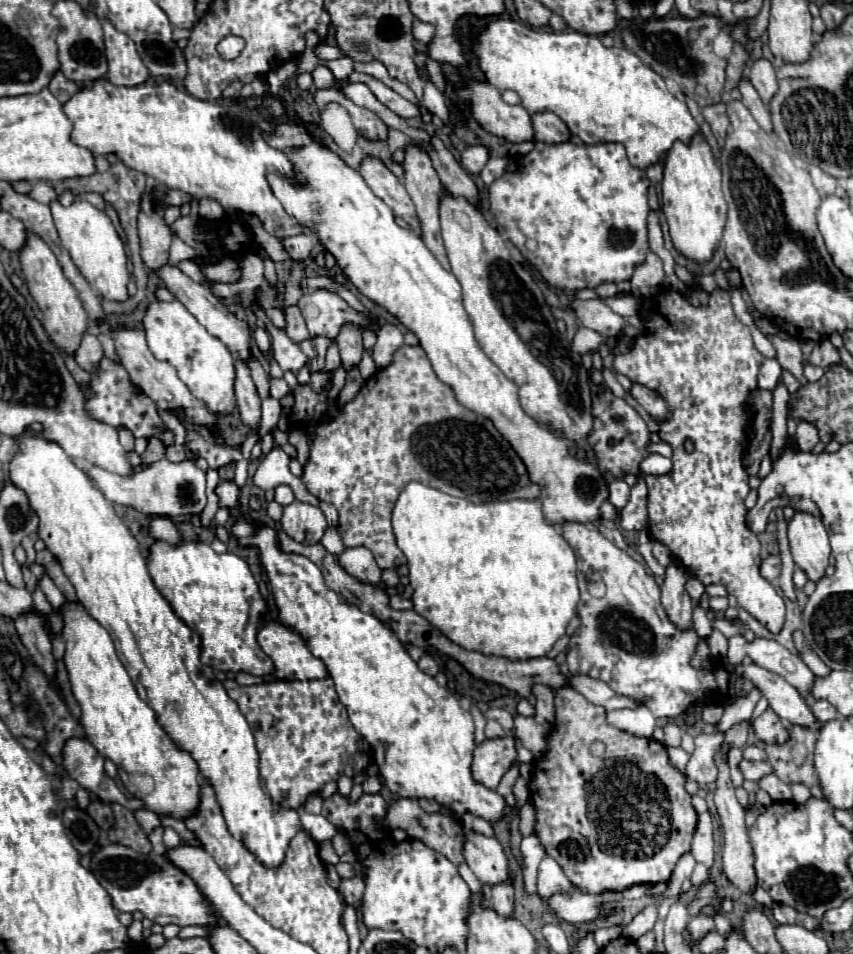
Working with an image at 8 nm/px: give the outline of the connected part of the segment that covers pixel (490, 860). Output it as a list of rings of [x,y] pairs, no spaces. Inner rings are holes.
[[[466,832],[464,838],[466,864],[480,882],[494,886],[512,876],[508,856],[496,838],[486,838],[476,832]]]

